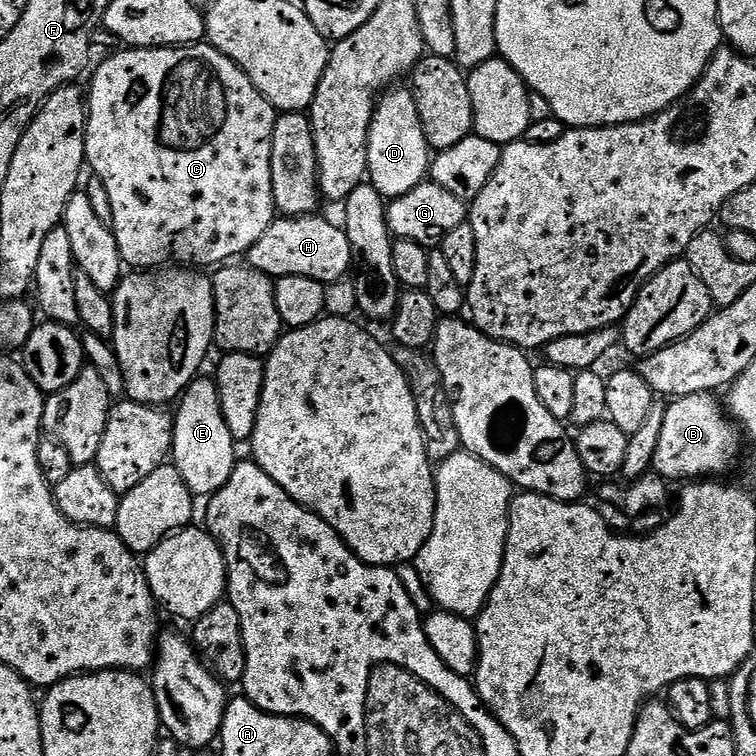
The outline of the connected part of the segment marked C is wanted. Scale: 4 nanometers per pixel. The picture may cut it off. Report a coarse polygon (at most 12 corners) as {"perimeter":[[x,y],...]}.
{"perimeter":[[207,42],[120,50],[84,158],[132,270],[277,219],[277,109]]}

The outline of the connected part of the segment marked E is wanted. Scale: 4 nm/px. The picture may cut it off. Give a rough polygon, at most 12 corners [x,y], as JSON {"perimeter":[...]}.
{"perimeter":[[215,379],[175,408],[171,463],[193,497],[234,474],[237,445]]}

